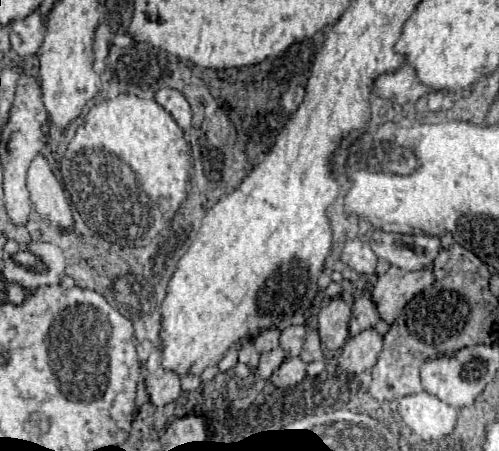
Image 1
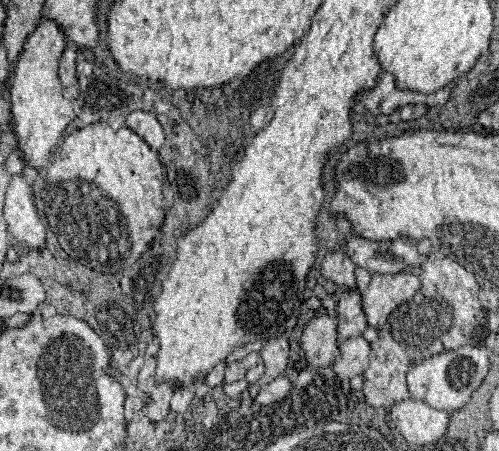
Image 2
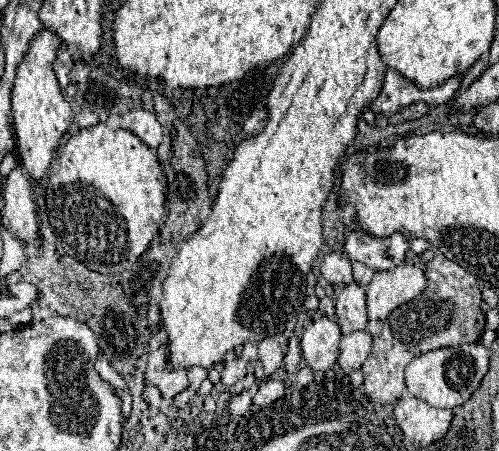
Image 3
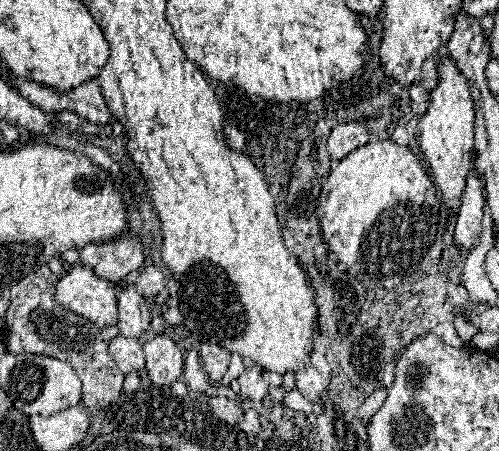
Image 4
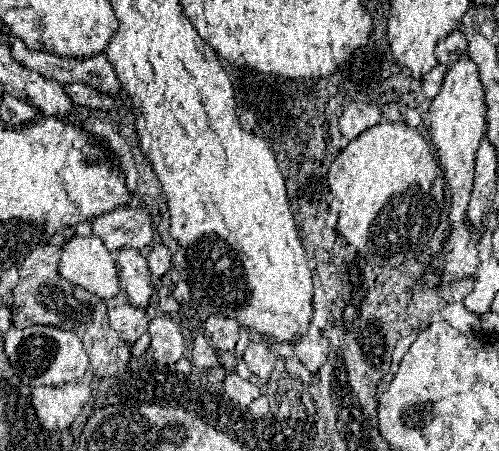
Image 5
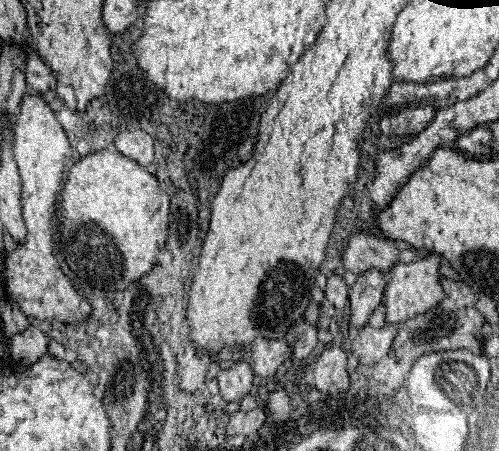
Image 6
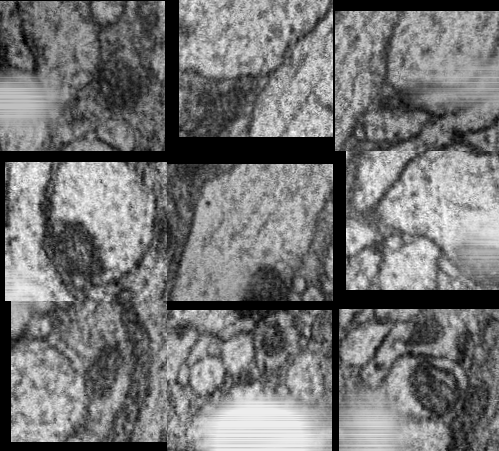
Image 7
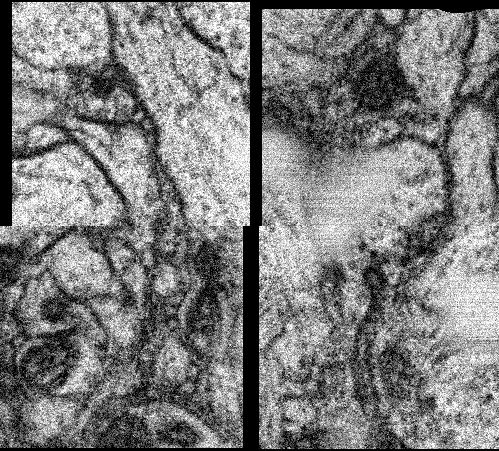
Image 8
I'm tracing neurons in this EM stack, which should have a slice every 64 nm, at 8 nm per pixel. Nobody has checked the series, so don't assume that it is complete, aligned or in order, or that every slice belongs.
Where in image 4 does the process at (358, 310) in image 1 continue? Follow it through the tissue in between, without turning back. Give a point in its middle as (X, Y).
(134, 318)

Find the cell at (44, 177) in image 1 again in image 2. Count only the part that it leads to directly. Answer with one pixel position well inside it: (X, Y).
(24, 225)

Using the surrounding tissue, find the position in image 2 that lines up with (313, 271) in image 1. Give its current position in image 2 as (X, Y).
(296, 286)

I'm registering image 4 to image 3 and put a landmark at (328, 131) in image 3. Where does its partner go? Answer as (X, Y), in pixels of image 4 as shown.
(158, 144)

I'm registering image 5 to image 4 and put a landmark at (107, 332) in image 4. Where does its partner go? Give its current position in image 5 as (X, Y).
(114, 308)

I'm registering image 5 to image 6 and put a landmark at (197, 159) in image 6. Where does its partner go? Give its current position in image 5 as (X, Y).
(299, 131)

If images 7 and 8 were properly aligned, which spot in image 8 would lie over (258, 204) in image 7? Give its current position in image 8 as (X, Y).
(239, 184)

